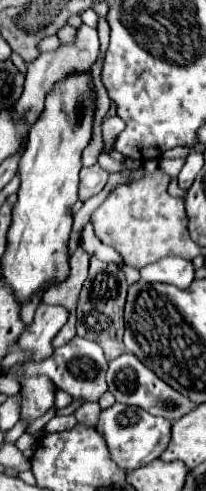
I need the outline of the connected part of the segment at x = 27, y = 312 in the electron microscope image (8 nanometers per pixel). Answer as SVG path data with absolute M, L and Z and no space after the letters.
M35 296L35 298L31 300L31 302L27 302L27 304L23 304L23 306L21 306L21 311L20 311L21 320L25 324L28 324L28 326L33 322L35 308L37 308L39 300L41 300L41 298L39 298L39 296Z

